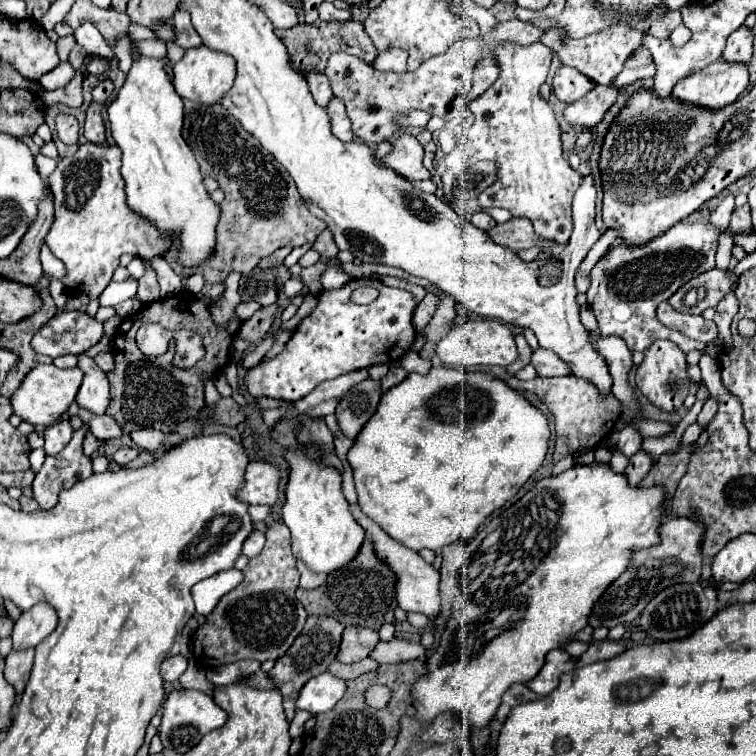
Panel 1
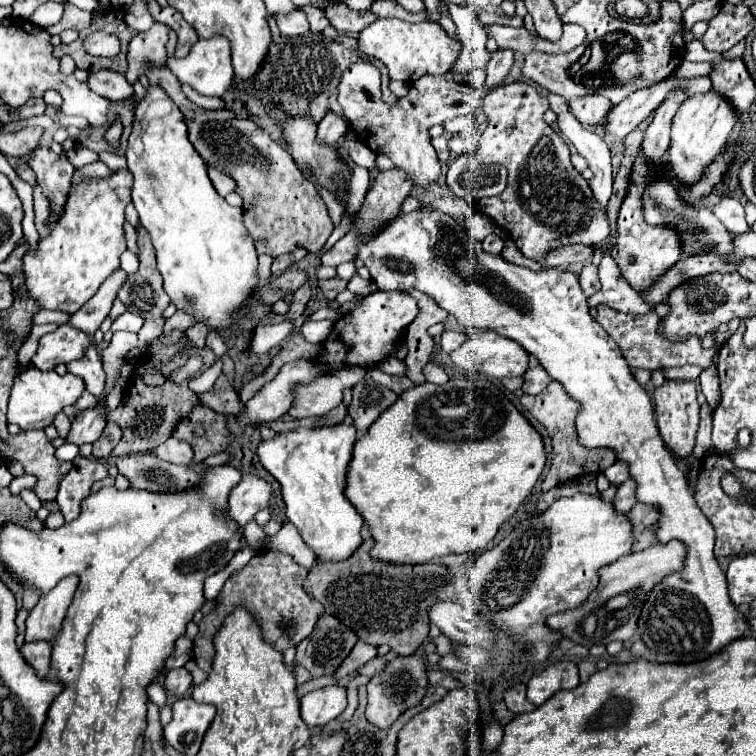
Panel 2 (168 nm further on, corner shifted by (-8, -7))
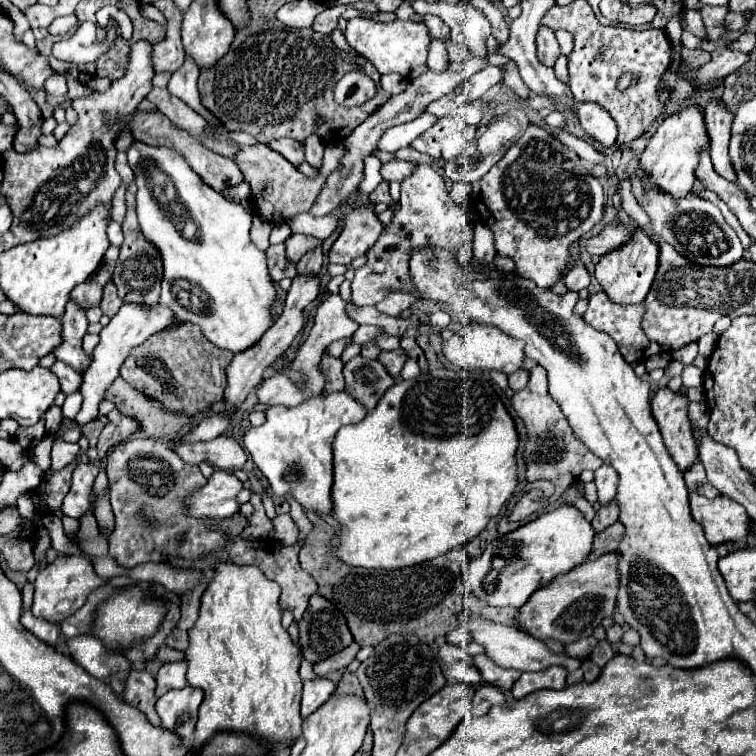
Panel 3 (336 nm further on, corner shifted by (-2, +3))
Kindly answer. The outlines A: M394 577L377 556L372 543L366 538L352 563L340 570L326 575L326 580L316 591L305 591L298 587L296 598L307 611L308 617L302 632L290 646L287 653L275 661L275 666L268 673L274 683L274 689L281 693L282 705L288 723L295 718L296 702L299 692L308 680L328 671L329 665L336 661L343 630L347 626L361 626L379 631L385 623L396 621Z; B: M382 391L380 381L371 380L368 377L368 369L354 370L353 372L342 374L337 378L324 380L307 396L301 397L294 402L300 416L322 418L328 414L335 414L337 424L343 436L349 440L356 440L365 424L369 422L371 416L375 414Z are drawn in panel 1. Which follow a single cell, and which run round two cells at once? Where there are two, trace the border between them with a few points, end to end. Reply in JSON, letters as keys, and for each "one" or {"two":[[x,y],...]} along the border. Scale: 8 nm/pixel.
{"A":{"two":[[308,615],[333,616],[346,626]]},"B":{"two":[[367,376],[354,385],[340,399],[335,406],[334,413]]}}

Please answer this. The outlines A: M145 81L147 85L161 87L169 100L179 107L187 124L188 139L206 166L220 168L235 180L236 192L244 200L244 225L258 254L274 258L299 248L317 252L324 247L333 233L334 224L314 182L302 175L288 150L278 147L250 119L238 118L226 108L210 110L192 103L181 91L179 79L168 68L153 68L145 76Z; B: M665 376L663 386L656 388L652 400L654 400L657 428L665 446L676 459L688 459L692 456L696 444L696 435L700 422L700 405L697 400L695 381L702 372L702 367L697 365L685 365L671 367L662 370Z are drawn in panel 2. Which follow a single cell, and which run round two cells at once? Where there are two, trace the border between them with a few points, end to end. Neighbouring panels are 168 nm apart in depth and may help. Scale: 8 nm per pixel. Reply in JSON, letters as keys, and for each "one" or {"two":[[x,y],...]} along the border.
{"A":"one","B":{"two":[[666,380],[691,380],[693,382]]}}

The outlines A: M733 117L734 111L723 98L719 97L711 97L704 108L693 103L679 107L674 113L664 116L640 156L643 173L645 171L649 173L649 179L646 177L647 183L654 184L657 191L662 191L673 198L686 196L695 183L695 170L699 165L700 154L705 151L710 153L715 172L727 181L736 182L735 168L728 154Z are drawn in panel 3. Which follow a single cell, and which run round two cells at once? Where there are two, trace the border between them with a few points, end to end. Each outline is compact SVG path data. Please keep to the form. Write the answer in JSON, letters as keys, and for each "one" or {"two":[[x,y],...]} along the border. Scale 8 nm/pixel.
{"A":{"two":[[704,108],[703,120],[706,124],[706,133],[709,139],[708,150]]}}

